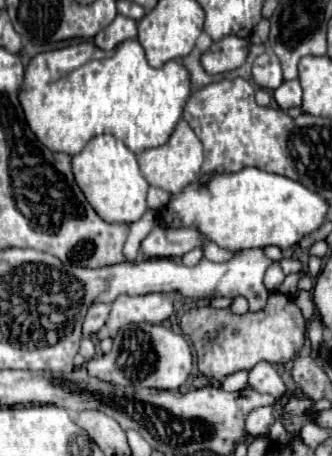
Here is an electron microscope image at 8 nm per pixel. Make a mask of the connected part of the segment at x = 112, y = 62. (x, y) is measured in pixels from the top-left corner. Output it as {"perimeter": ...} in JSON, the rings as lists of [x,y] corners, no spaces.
{"perimeter":[[[126,39],[108,53],[98,49],[94,43],[84,41],[34,55],[24,71],[24,81],[20,85],[20,105],[32,133],[36,133],[38,141],[52,151],[76,155],[92,137],[110,133],[122,139],[134,153],[142,153],[168,141],[178,119],[182,117],[182,107],[190,91],[188,71],[176,61],[168,61],[160,69],[150,67],[144,47],[138,39]]]}

